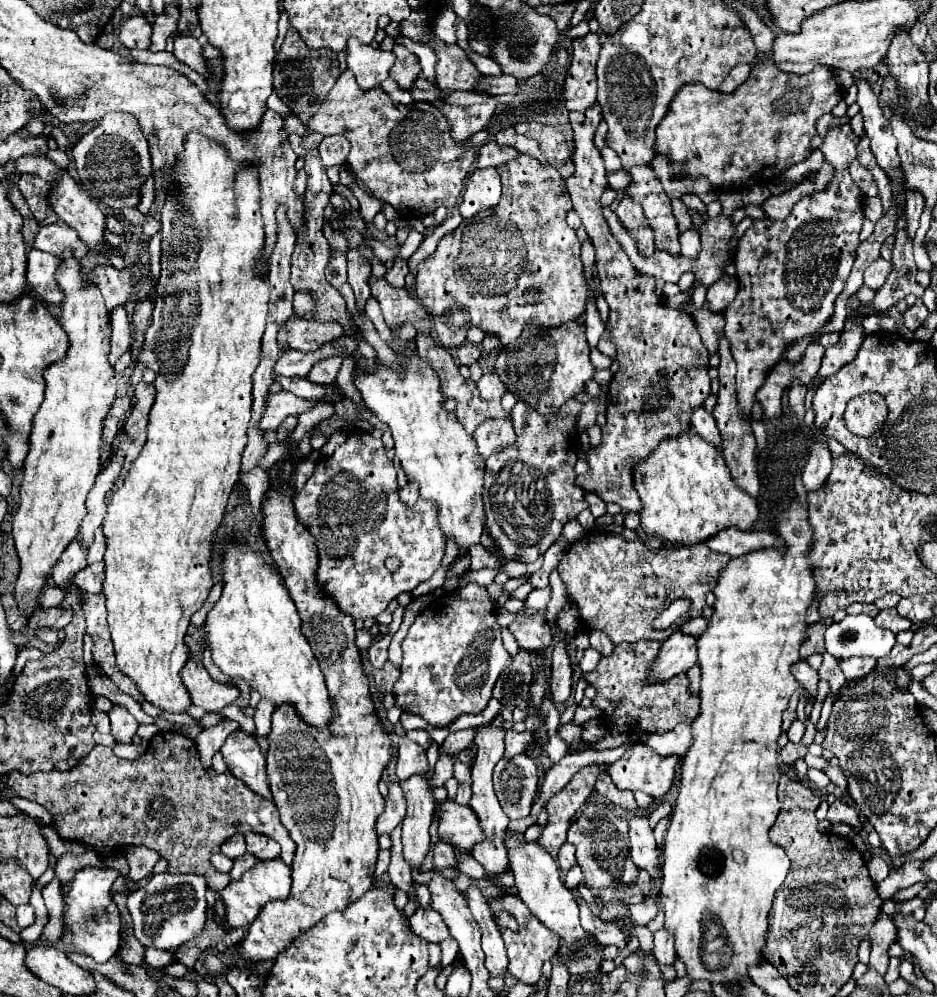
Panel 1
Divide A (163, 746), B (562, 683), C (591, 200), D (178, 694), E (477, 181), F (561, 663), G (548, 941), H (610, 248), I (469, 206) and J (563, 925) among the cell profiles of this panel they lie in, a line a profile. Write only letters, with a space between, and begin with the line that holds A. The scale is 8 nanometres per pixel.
A
B F
C H
D
E I
G
J

